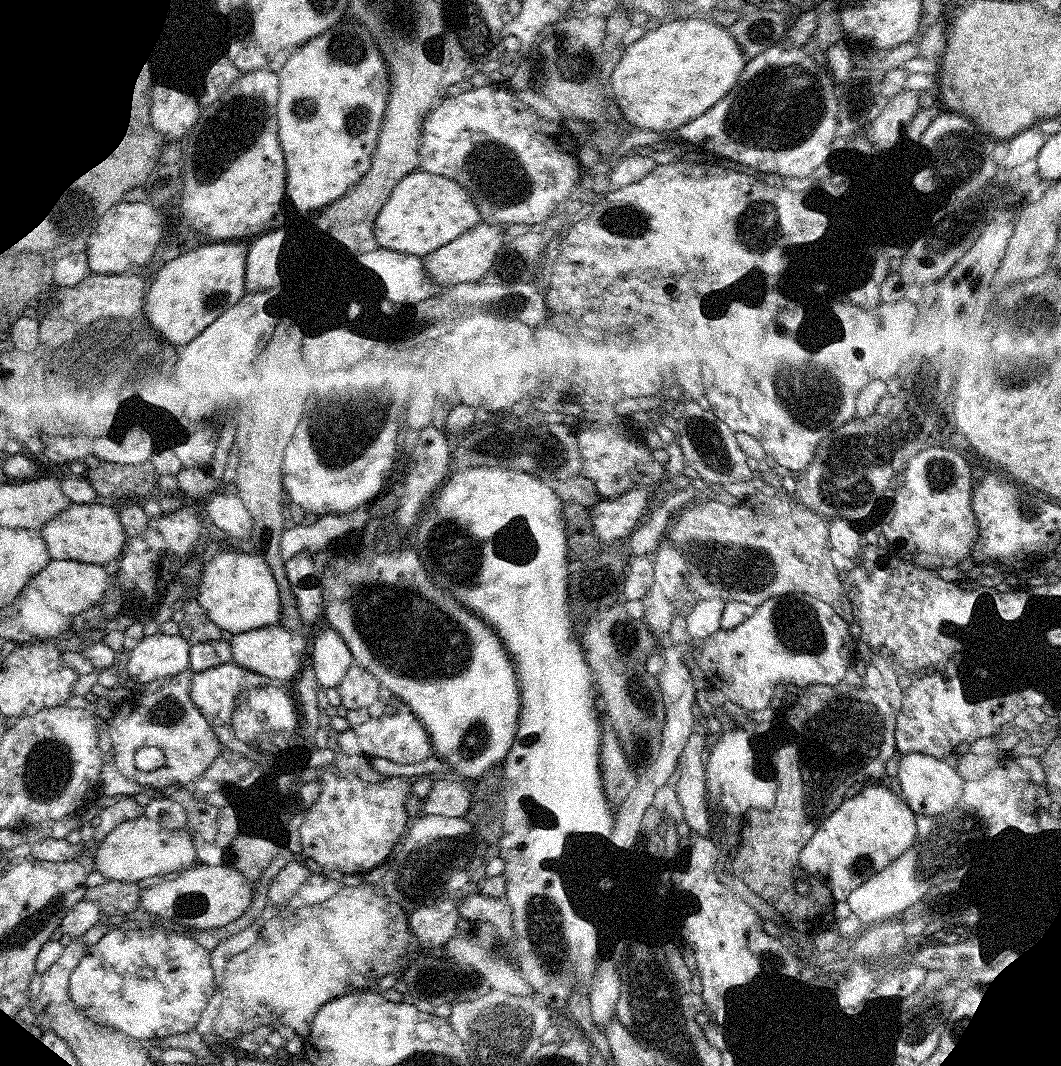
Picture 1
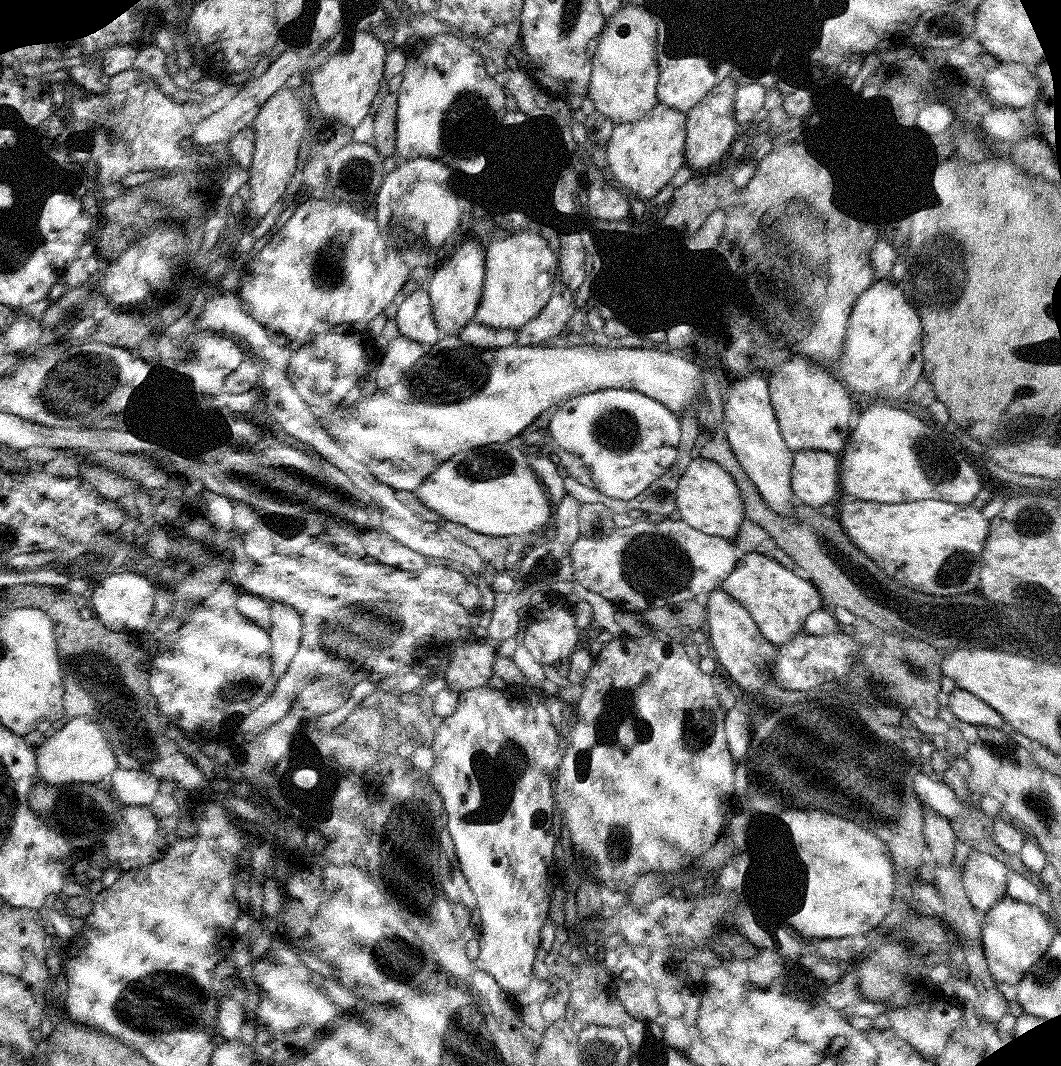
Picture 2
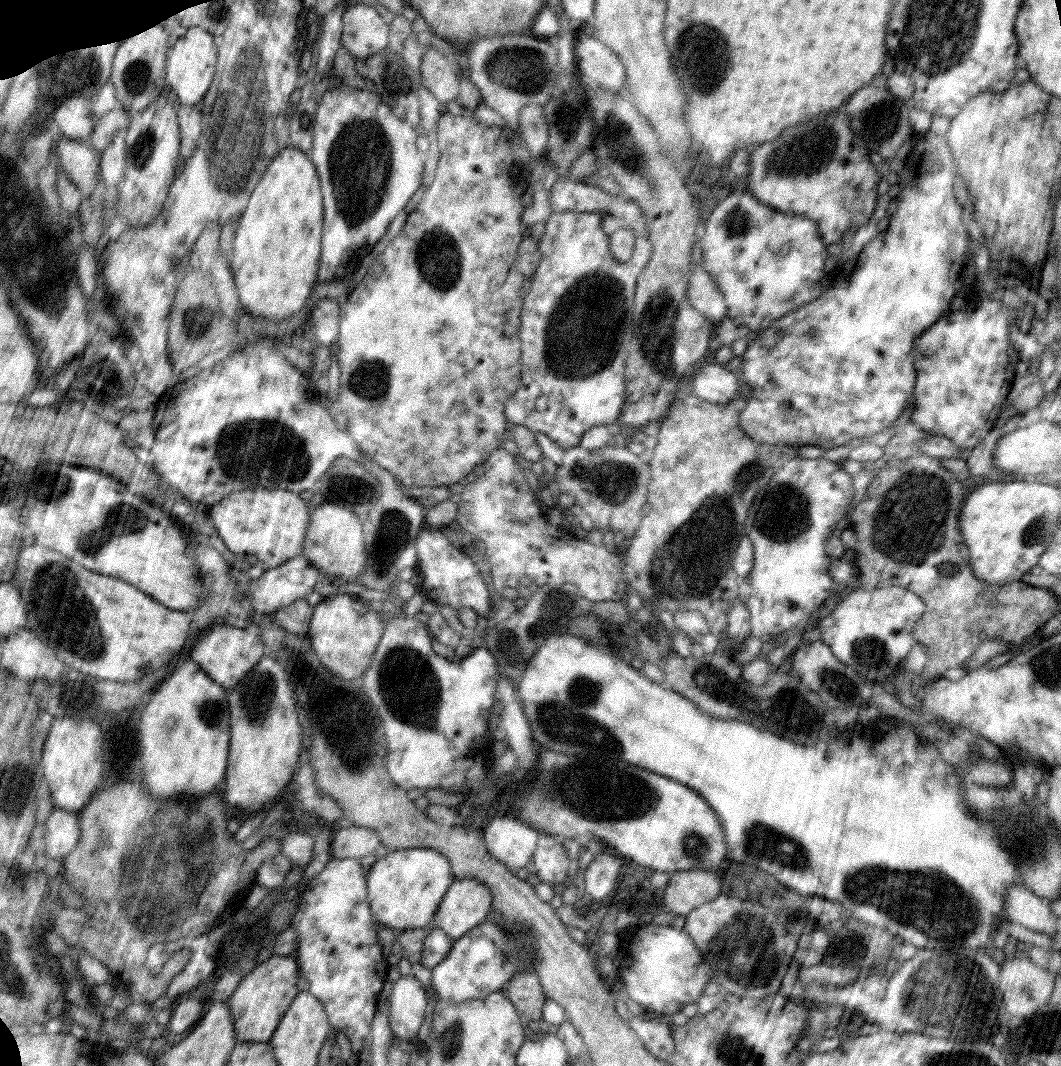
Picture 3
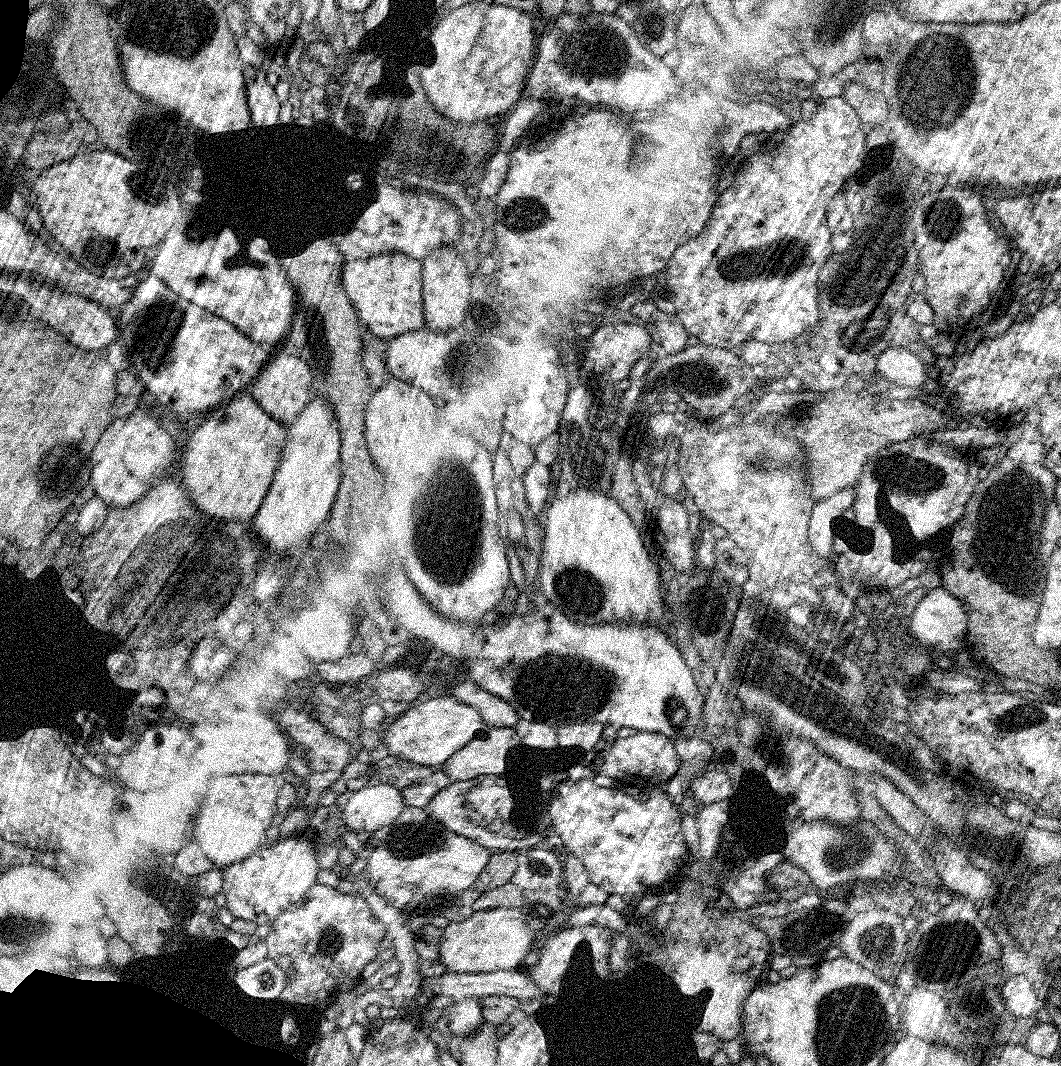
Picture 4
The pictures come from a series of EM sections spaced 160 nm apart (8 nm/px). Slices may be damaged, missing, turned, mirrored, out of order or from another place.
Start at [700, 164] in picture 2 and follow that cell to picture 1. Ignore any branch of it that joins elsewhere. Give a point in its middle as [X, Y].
[31, 506]

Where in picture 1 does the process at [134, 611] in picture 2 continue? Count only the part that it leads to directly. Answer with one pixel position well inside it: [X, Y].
[738, 773]

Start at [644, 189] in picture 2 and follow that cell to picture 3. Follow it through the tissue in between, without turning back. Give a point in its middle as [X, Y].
[264, 996]

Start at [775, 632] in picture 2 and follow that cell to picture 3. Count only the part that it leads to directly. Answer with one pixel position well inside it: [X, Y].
[261, 523]

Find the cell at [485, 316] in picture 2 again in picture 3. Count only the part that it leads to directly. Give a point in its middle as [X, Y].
[408, 887]

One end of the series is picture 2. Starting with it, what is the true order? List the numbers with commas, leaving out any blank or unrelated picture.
2, 4, 1, 3

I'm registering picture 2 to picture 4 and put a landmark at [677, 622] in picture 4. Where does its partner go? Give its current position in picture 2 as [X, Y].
[360, 484]

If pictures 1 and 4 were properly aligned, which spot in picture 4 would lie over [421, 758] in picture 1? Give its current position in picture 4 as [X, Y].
[665, 770]

